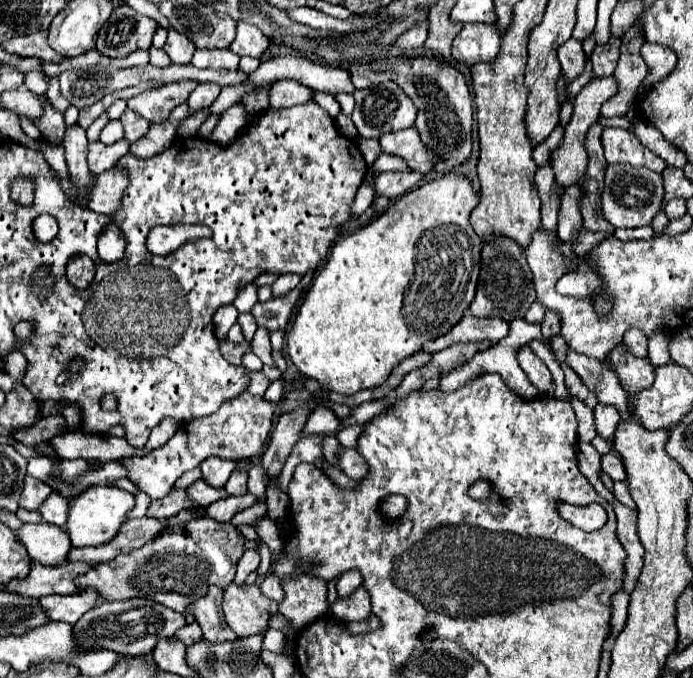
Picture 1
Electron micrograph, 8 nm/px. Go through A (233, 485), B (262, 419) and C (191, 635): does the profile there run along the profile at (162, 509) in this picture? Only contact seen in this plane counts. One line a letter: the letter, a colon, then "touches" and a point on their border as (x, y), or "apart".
A: apart
B: touches (161, 497)
C: apart

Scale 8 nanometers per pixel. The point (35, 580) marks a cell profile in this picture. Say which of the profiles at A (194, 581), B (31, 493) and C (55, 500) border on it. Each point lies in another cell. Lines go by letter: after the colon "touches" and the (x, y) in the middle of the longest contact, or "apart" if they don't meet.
A: touches (81, 575)
B: apart
C: apart

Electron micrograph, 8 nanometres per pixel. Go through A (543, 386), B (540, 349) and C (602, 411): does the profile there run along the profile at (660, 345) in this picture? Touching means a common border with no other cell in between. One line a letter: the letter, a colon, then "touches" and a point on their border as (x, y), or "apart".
A: apart
B: apart
C: apart

